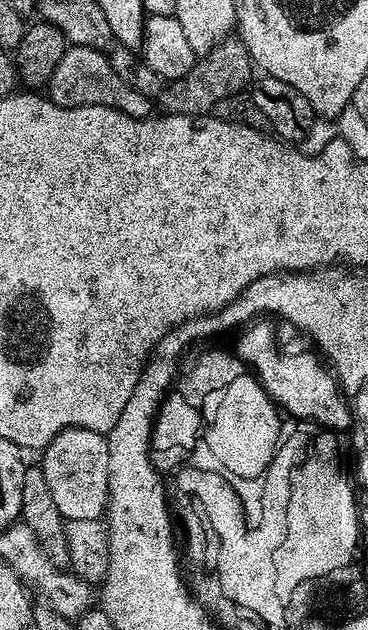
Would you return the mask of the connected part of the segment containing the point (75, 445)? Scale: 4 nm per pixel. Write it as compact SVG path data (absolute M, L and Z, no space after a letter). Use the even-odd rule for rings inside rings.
M68 427L59 432L40 452L39 466L47 479L47 489L55 500L55 509L71 521L101 519L109 505L107 438L86 427Z

